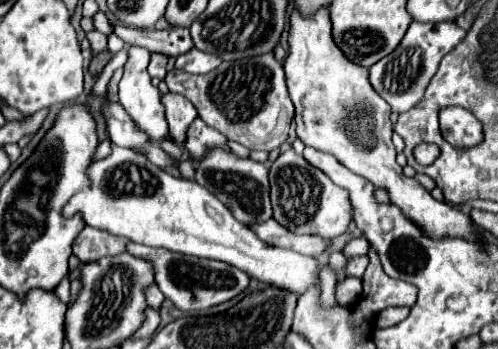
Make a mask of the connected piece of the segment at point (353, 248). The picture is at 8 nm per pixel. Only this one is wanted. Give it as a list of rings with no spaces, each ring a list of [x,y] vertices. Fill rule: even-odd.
[[[362,235],[362,237],[352,239],[352,241],[344,247],[344,255],[346,255],[348,259],[354,257],[354,255],[366,255],[366,253],[368,253],[368,247],[370,247],[370,243],[368,243],[368,239]]]

